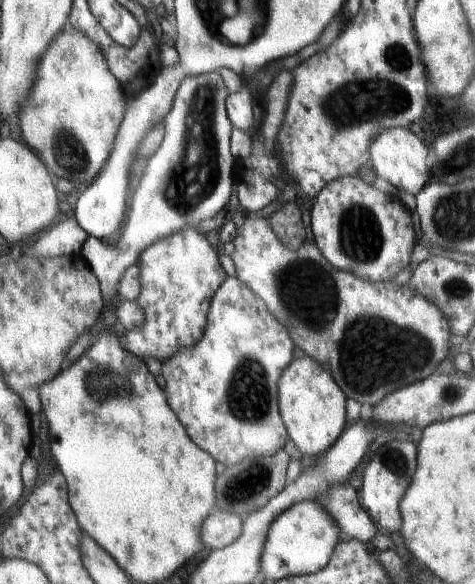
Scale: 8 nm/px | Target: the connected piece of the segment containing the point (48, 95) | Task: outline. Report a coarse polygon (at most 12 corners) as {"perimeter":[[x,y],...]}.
{"perimeter":[[69,27],[39,61],[23,135],[85,188],[111,158],[129,94]]}

